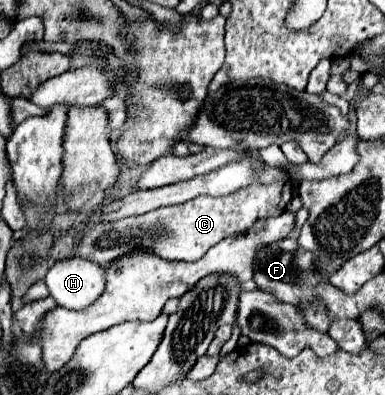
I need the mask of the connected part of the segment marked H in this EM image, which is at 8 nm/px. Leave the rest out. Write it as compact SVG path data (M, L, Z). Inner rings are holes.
M83 257L57 261L45 275L47 289L59 307L85 309L105 289L105 271L101 265Z

